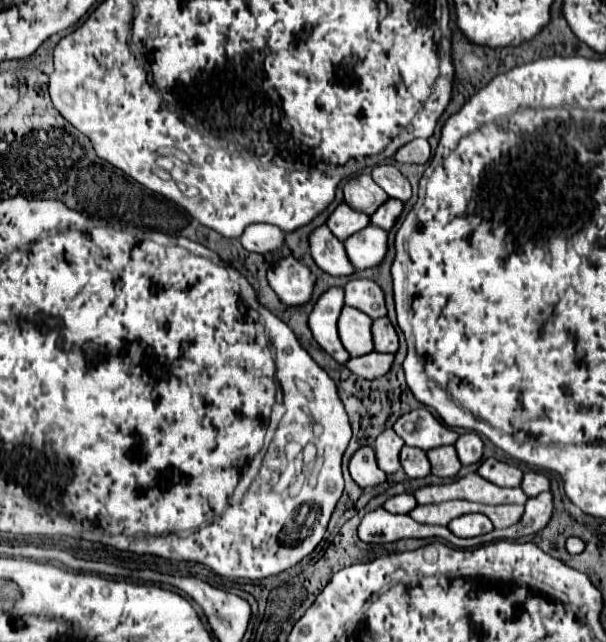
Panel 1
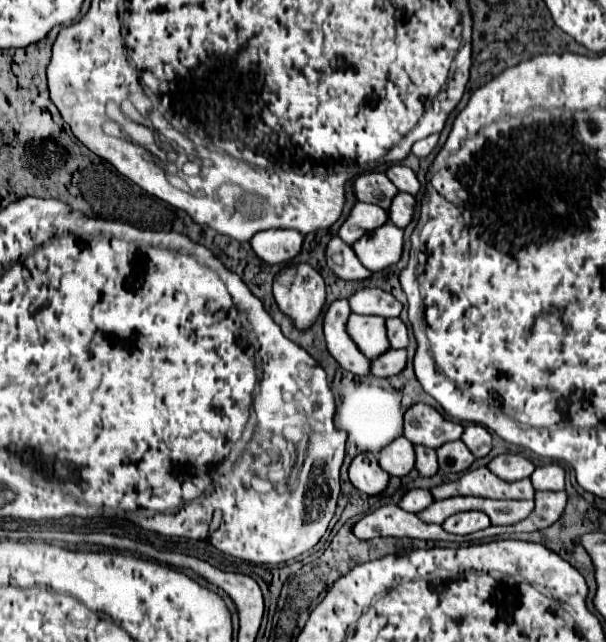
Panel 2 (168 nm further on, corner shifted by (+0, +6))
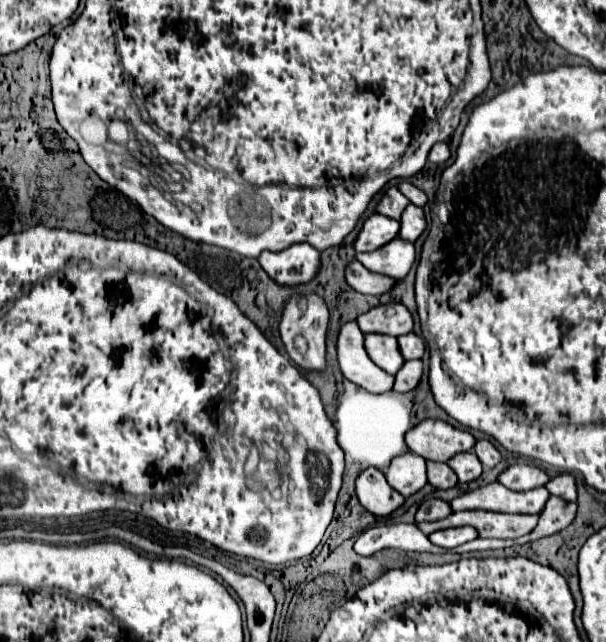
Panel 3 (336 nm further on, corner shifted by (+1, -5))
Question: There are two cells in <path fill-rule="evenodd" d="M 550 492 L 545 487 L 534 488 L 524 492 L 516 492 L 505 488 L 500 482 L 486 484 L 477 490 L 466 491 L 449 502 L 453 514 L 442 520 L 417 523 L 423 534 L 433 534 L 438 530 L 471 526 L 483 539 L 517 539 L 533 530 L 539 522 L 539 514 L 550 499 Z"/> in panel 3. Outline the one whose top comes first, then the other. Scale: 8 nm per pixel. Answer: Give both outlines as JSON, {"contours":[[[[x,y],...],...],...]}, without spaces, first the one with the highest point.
{"contours":[[[[496,481],[471,492],[466,491],[452,499],[449,504],[452,511],[480,509],[500,513],[539,515],[550,495],[545,487],[516,492]]],[[[489,510],[453,511],[442,520],[417,523],[423,534],[438,530],[471,526],[483,539],[517,539],[538,525],[539,515],[491,512]]]]}

